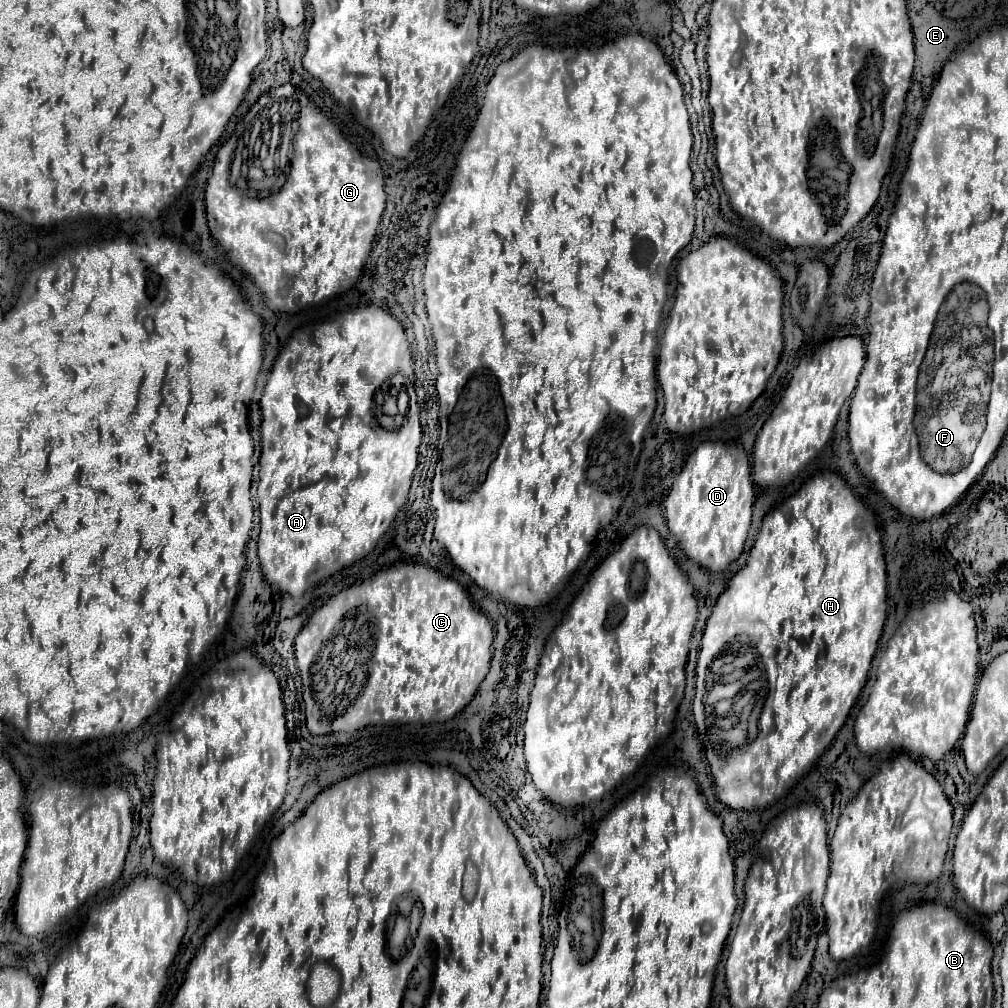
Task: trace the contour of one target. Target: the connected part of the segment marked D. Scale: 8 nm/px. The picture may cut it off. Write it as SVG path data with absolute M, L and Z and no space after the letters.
M703 442L677 474L665 500L665 518L679 548L701 568L723 574L745 546L753 514L751 468L743 448L723 442Z

